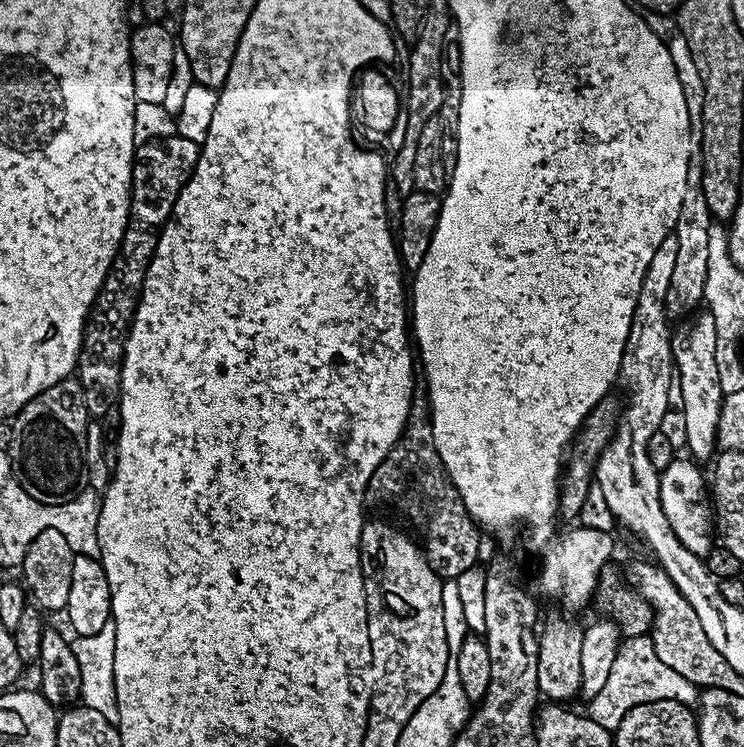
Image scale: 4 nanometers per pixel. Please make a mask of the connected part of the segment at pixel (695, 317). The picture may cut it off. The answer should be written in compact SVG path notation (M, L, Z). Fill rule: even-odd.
M706 310L689 315L681 324L684 325L677 332L675 329L670 339L674 371L681 379L682 406L685 407L686 416L686 448L697 461L704 462L704 459L708 455L711 457L718 448L716 431L726 395L718 382L718 330L714 330L714 314Z

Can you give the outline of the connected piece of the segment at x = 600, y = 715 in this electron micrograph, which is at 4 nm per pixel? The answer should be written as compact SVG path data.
M630 636L621 643L618 654L614 658L614 666L610 666L610 674L606 678L606 686L591 697L587 715L598 726L614 730L622 722L622 718L634 706L649 704L655 700L673 700L679 704L695 705L698 700L698 689L682 674L670 670L654 654L654 646L648 636Z

